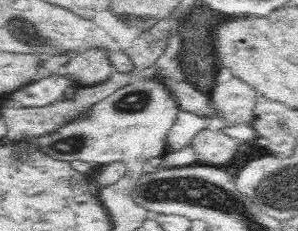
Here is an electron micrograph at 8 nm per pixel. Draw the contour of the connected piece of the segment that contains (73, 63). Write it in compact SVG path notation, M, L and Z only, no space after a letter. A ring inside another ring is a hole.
M90 47L84 52L75 53L62 70L81 81L82 86L100 83L114 72L110 51L106 47Z

